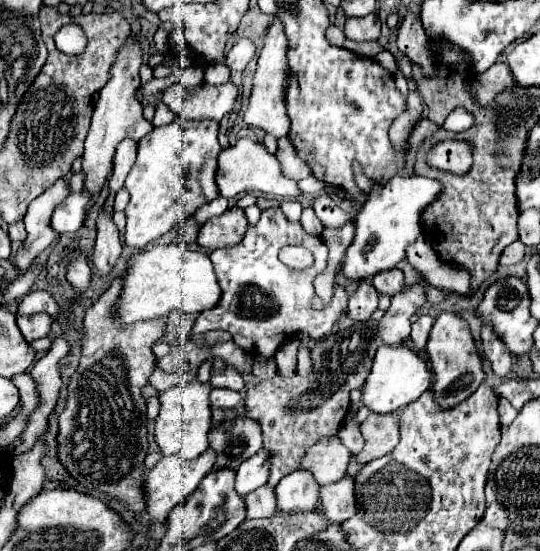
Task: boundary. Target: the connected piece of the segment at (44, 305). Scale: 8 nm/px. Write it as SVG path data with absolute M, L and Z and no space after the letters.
M30 291L18 305L16 315L32 315L32 313L48 313L50 317L56 317L58 305L54 297L46 291Z

